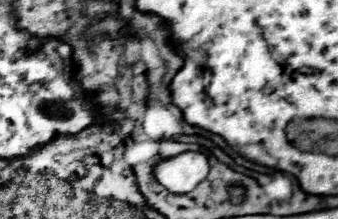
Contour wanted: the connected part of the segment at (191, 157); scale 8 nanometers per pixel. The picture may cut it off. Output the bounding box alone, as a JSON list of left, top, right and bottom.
[154,151,208,193]

